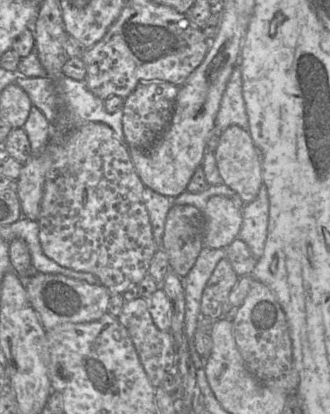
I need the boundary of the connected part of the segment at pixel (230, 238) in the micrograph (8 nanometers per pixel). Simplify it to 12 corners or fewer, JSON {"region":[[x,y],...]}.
{"region":[[212,196],[203,214],[204,246],[226,248],[239,237],[242,210]]}

